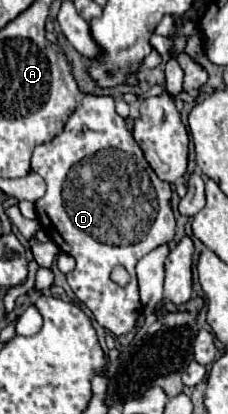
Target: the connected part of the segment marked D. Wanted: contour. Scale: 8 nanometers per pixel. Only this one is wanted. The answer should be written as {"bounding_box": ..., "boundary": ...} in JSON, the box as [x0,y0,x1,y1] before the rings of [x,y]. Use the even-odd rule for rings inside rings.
{"bounding_box":[31,93,175,337],"boundary":[[[85,93],[79,109],[73,111],[63,133],[59,133],[59,137],[53,137],[43,145],[37,145],[31,157],[31,171],[41,175],[47,183],[45,195],[35,201],[39,223],[43,231],[59,245],[59,249],[69,253],[77,261],[75,269],[67,273],[67,283],[71,285],[75,297],[81,303],[85,303],[85,307],[93,313],[97,323],[117,337],[129,333],[143,311],[135,277],[137,261],[149,251],[153,251],[157,245],[173,241],[175,235],[171,185],[161,181],[145,161],[143,151],[133,139],[133,131],[129,127],[131,123],[133,117],[123,119],[121,115],[117,115],[113,97]],[[115,267],[127,269],[131,279],[125,287],[117,285],[111,279],[111,271]]]}

